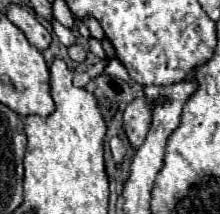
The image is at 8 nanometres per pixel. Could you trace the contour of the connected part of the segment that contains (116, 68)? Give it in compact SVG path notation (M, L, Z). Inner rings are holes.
M111 59L109 61L109 65L105 67L103 73L107 73L107 75L115 75L115 77L119 77L119 79L125 79L127 83L131 83L131 77L127 75L127 71L125 71L125 67L119 63L119 59Z

